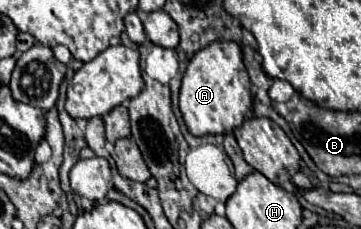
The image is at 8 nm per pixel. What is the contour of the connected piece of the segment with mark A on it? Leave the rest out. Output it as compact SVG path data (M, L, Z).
M218 40L198 50L188 62L180 88L180 112L194 136L226 134L240 126L252 106L250 76L242 62L242 50L234 42Z

